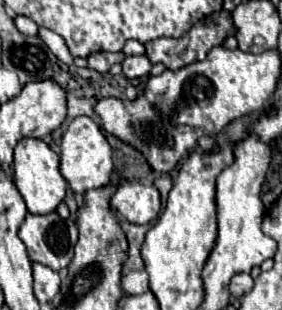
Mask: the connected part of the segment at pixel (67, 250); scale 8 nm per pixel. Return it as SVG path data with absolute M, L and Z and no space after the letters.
M53 212L49 216L27 214L19 238L27 246L27 256L31 262L39 262L59 272L73 260L73 248L77 236L71 236L69 224L57 224L59 216Z

